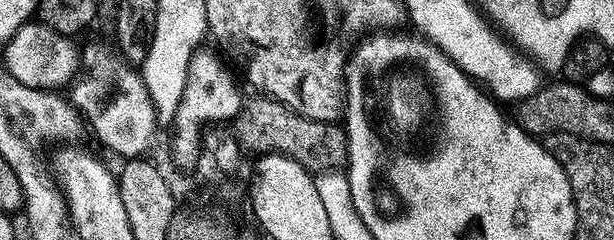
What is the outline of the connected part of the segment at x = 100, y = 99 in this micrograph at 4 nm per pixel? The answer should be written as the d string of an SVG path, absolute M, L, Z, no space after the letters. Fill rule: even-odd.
M100 43L83 48L82 74L71 84L70 102L114 154L132 160L145 154L143 151L152 143L152 134L158 131L156 110L143 74L125 63L119 54L109 51Z

